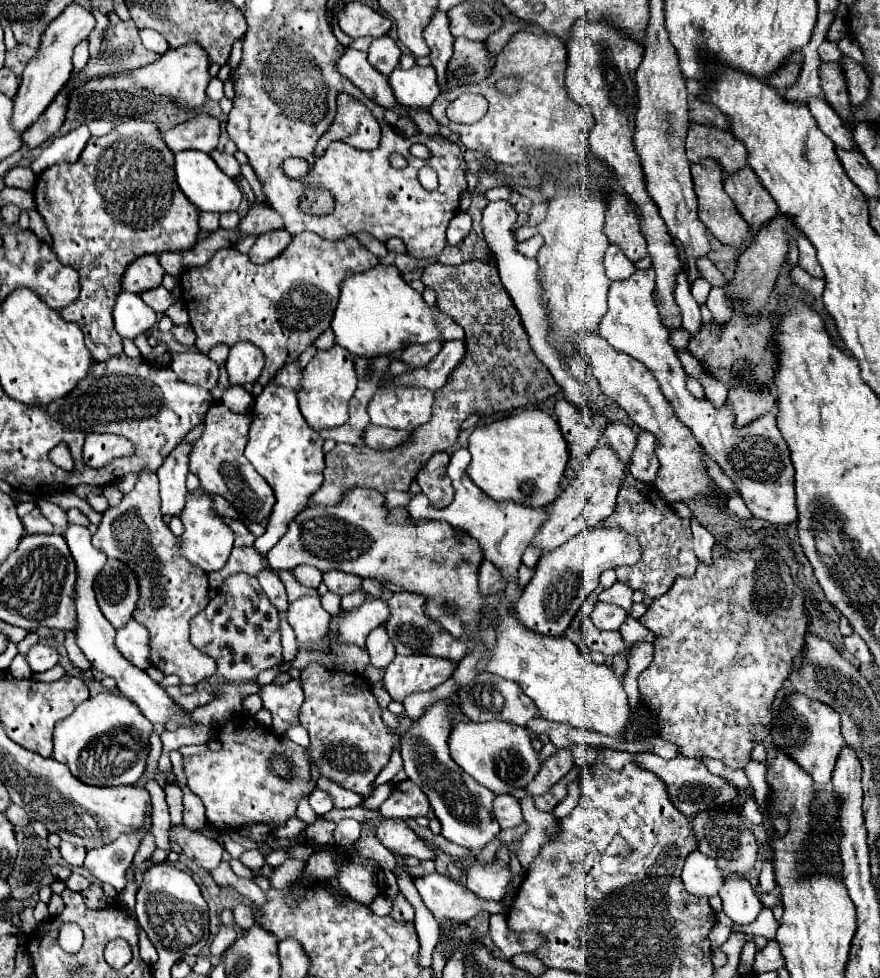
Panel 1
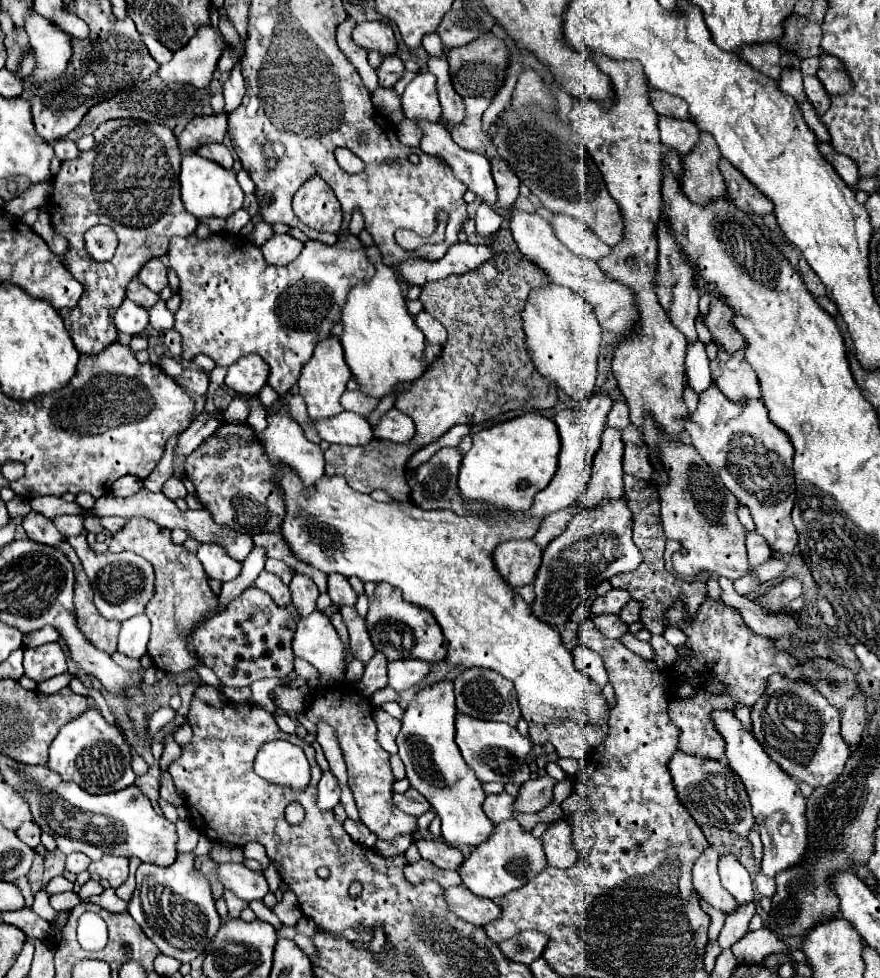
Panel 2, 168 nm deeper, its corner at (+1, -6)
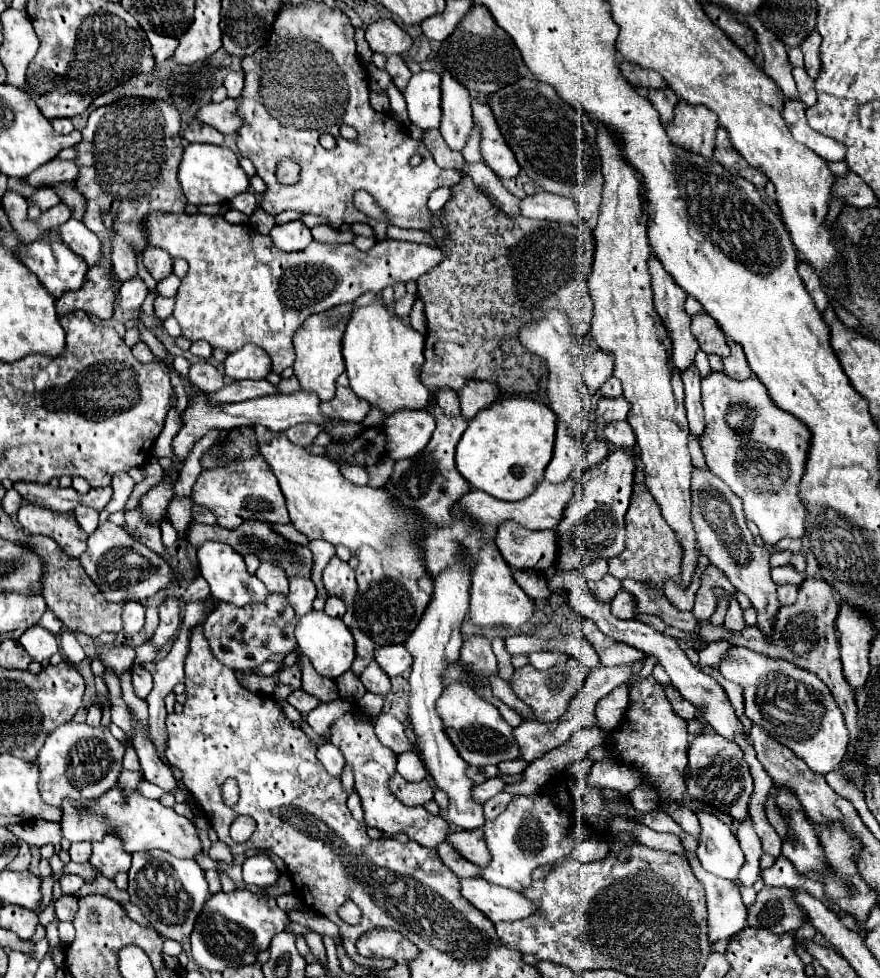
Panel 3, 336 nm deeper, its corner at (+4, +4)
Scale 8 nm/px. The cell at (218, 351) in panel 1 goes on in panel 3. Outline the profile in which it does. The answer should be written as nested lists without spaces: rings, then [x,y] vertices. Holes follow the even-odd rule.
[[[201,340],[201,342],[193,342],[191,344],[191,348],[189,348],[189,352],[191,354],[195,354],[195,356],[199,356],[199,358],[211,358],[211,354],[213,354],[213,348],[205,342],[205,340]]]

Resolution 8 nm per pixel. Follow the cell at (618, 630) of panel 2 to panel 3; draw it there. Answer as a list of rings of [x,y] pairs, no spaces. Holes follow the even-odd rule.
[[[619,590],[615,594],[615,598],[611,600],[611,610],[615,614],[615,618],[621,618],[621,620],[629,620],[633,618],[635,614],[635,608],[633,608],[633,596],[625,590]]]

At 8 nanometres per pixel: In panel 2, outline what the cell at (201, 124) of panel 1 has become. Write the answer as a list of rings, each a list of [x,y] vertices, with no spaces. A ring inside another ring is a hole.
[[[212,114],[212,116],[200,116],[190,120],[190,124],[184,128],[184,132],[178,136],[178,144],[182,152],[194,152],[196,148],[210,144],[210,142],[222,142],[228,130],[228,114]]]

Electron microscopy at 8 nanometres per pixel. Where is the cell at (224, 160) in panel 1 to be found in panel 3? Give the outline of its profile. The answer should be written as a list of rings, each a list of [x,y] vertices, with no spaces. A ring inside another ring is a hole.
[[[193,120],[187,126],[187,130],[185,130],[183,136],[185,136],[187,142],[203,142],[203,144],[215,144],[215,146],[225,144],[221,132],[217,132],[215,128],[209,128],[209,126],[205,126],[205,124],[197,122],[197,120]]]

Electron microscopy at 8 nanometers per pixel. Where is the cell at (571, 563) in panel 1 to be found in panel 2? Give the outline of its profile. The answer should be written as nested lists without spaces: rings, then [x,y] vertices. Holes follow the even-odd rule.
[[[624,498],[582,510],[544,550],[542,566],[534,580],[536,600],[532,612],[550,626],[562,626],[582,602],[582,596],[576,594],[594,592],[600,578],[636,570],[640,562],[640,550],[632,542],[632,512]]]

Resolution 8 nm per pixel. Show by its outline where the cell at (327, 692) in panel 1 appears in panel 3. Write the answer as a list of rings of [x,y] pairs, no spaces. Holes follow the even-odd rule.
[[[353,706],[349,712],[345,712],[339,720],[335,720],[335,724],[331,726],[331,744],[337,746],[345,758],[345,764],[353,770],[355,774],[355,792],[361,798],[361,806],[365,812],[365,822],[371,828],[381,830],[383,834],[395,836],[395,834],[407,834],[411,840],[419,842],[425,848],[435,848],[437,844],[441,844],[445,840],[447,834],[447,822],[441,816],[433,816],[429,814],[423,806],[405,806],[401,804],[393,792],[389,790],[389,778],[395,774],[395,766],[397,766],[397,756],[391,748],[383,746],[375,732],[373,726],[363,720],[365,714]]]

